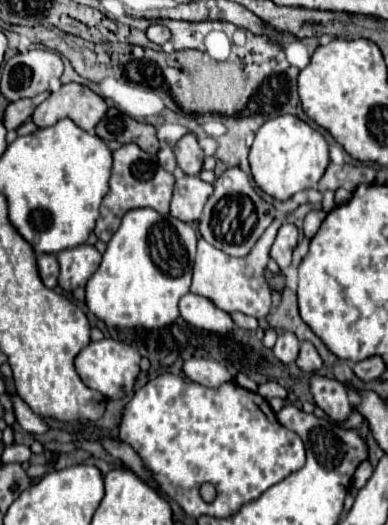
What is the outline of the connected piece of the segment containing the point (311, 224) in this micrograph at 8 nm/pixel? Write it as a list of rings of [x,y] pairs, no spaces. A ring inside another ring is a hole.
[[[312,210],[312,212],[304,218],[304,236],[306,236],[308,240],[318,232],[318,228],[320,228],[320,224],[322,224],[324,218],[326,218],[326,214],[324,214],[322,210]]]

